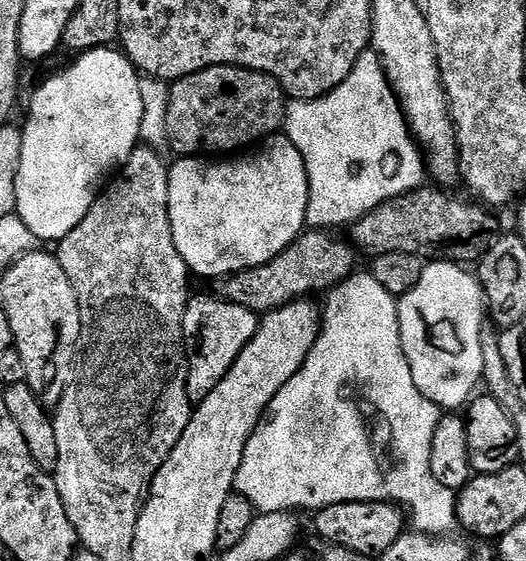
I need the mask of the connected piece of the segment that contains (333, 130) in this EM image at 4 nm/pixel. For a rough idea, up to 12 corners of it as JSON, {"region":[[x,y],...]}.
{"region":[[372,50],[318,100],[230,64],[142,79],[141,140],[237,154],[282,131],[307,217],[365,216],[427,165]]}

